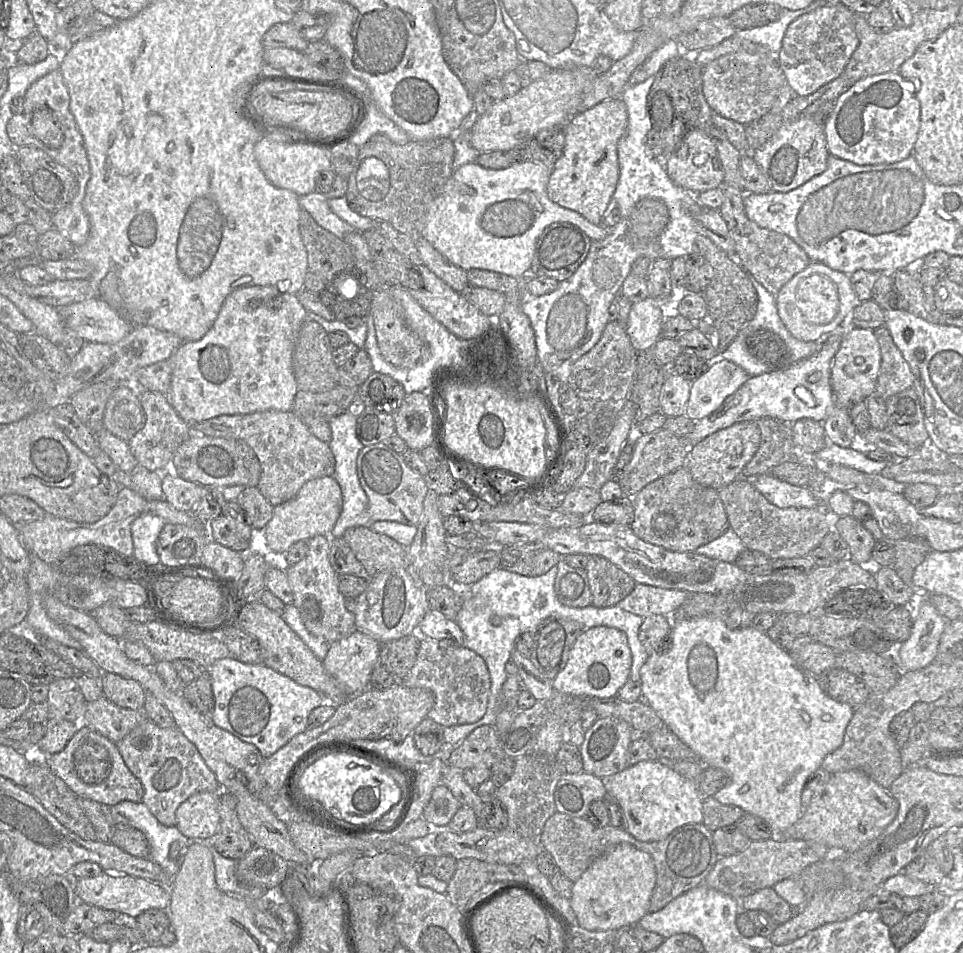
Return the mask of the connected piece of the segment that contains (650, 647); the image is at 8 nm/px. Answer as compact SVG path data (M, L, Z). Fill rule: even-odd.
M652 614L643 619L638 638L648 655L656 651L667 651L671 645L671 641L666 643L666 640L670 638L671 627L672 618L670 616Z

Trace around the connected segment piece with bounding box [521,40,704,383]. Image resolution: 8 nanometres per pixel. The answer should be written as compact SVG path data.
M669 40L652 52L641 65L649 77L643 82L628 85L621 98L627 107L628 126L618 142L619 180L613 194L621 214L620 221L609 228L602 240L592 241L587 257L575 273L562 282L551 293L534 297L527 296L521 305L529 318L535 335L537 358L545 373L552 374L562 382L567 382L573 364L599 341L603 330L609 322L608 308L619 294L622 284L631 272L633 262L639 257L651 260L659 258L673 260L697 251L696 238L700 235L697 214L704 206L696 200L696 195L676 185L669 177L663 160L653 158L646 148L646 135L652 123L647 110L647 97L655 80L655 74L668 60L682 54L682 47L676 40Z

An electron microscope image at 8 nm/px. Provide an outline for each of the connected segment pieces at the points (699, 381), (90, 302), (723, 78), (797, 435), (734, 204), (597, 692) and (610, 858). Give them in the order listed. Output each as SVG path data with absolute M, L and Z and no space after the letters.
M718 358L711 363L708 370L691 383L685 415L694 421L715 411L750 377L729 360Z
M98 297L69 304L58 312L65 325L85 342L114 344L132 330L124 318Z
M741 49L711 61L702 69L702 92L710 108L722 117L743 125L768 114L786 85L776 56L767 51Z
M802 418L790 425L794 445L806 453L816 453L827 445L823 422Z
M728 185L722 186L724 200L719 208L720 215L727 224L734 242L734 254L739 264L763 285L771 294L778 291L797 273L804 270L811 262L805 251L790 237L758 226L746 215L743 198L744 191Z
M607 626L586 628L577 637L565 667L555 676L552 686L556 695L612 698L630 679L631 650L624 632Z
M620 843L598 857L573 883L571 907L579 926L593 932L630 929L649 912L656 886L656 870L651 856L629 843Z

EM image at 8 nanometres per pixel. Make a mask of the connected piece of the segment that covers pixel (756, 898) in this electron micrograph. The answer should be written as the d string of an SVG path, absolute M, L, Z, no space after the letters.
M764 888L740 900L742 911L762 910L767 912L779 925L792 918L792 906L781 898L774 888Z

